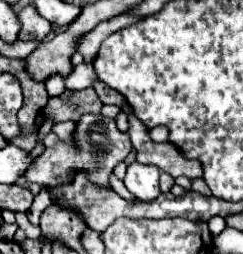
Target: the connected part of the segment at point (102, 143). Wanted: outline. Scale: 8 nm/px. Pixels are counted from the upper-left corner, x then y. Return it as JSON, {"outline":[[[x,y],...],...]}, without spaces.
{"outline":[[[88,114],[88,118],[82,118],[78,122],[78,128],[76,128],[76,134],[74,134],[74,144],[60,142],[56,148],[44,150],[32,162],[32,166],[26,170],[24,178],[28,182],[36,182],[36,184],[60,186],[60,184],[68,182],[68,170],[70,168],[76,168],[76,170],[86,168],[92,182],[96,182],[100,186],[108,186],[108,174],[112,172],[112,168],[118,162],[122,162],[128,156],[130,150],[132,150],[132,142],[130,142],[128,132],[120,132],[112,118],[104,118],[102,114],[100,116]]]}

